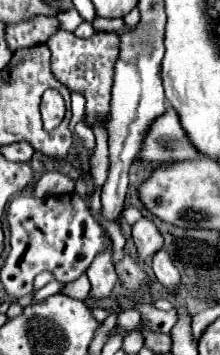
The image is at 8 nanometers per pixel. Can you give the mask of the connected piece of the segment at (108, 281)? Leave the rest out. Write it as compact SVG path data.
M104 248L100 254L96 254L96 258L92 260L92 264L88 266L86 270L88 278L90 278L90 284L92 284L92 290L90 290L90 296L100 300L100 298L106 298L110 294L110 290L114 288L118 276L116 276L116 270L110 262L110 252Z

